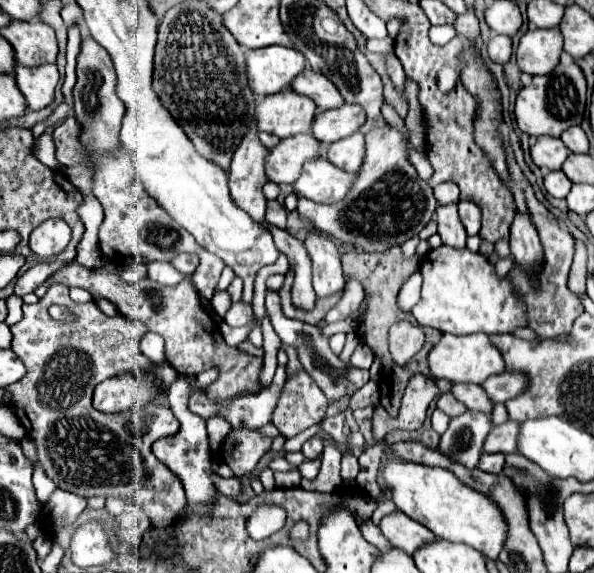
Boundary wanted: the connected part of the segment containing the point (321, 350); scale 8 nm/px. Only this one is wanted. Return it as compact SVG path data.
M266 288L266 312L272 320L272 326L274 330L278 332L280 340L288 346L292 346L296 352L298 352L298 360L300 364L304 366L304 370L314 378L314 382L320 386L320 390L326 394L328 402L334 404L338 402L340 398L344 396L352 396L358 388L362 388L368 380L370 380L370 372L368 370L360 370L360 368L354 368L354 366L348 366L344 364L338 354L332 352L330 344L328 344L328 338L320 334L320 330L312 324L306 324L306 322L300 322L300 320L290 320L290 318L284 318L282 310L280 310L280 296L278 296L278 290L270 290Z

